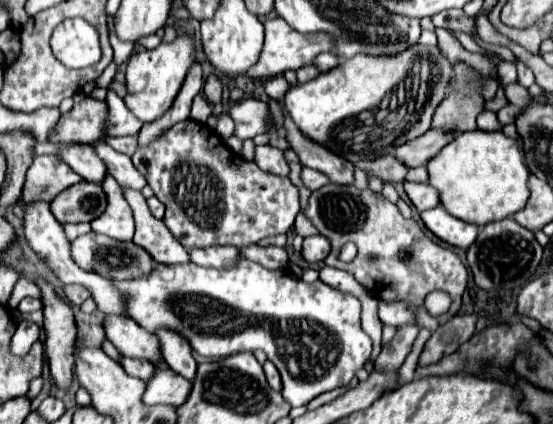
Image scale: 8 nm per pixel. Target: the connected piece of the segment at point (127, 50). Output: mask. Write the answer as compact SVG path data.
M108 16L108 26L110 26L110 44L112 44L112 48L114 48L114 60L116 60L116 64L122 64L124 60L130 58L130 54L132 54L132 50L134 50L134 44L130 44L130 42L120 42L120 40L116 38L112 16Z

